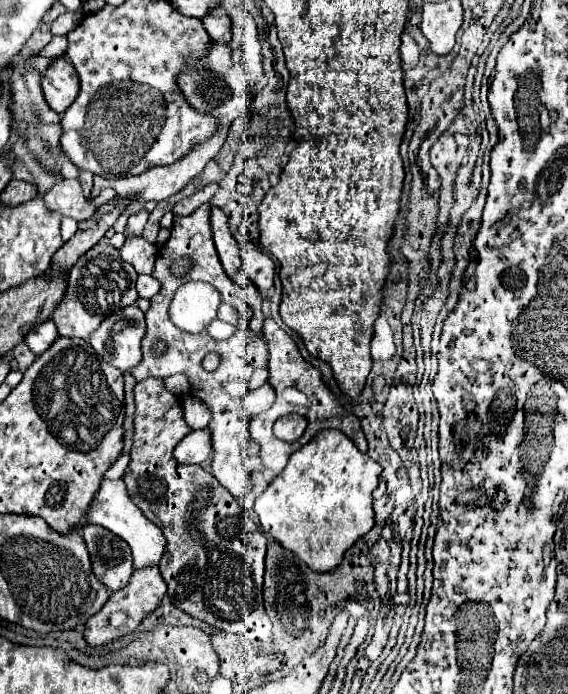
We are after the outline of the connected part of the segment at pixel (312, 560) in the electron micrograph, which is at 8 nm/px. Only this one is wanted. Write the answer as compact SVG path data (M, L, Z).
M326 428L320 430L308 444L298 448L286 468L268 484L262 496L256 498L254 512L260 518L260 524L266 534L274 536L284 548L294 552L300 560L304 560L316 572L330 572L342 562L344 552L368 530L374 526L374 510L372 510L372 492L378 486L382 466L374 462L368 454L360 452L356 444L340 430Z

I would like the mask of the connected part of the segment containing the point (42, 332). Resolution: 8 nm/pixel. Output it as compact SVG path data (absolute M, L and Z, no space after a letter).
M46 320L46 322L38 324L34 330L28 332L26 338L24 338L24 342L26 342L26 346L38 356L38 354L46 352L56 338L58 338L56 324L54 324L52 320Z

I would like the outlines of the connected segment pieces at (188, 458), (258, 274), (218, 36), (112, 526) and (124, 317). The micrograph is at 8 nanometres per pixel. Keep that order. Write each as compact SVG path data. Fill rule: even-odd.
M208 428L192 430L186 434L174 448L174 458L182 464L202 464L212 454L212 446L208 442Z
M240 232L236 234L236 238L240 240L240 248L242 248L242 262L244 262L244 272L248 274L248 278L256 284L256 288L266 294L266 290L272 288L274 284L274 260L270 256L266 256L264 252L260 252L250 240L248 236L242 236Z
M204 16L202 18L204 28L208 30L212 42L216 44L224 44L228 42L228 16Z
M108 478L102 480L100 490L96 492L94 500L90 502L90 508L88 508L88 514L86 514L86 522L104 526L104 528L112 530L116 536L120 536L122 540L126 540L128 546L132 548L134 568L144 568L144 566L158 564L162 554L164 554L166 540L162 536L162 530L154 522L150 522L134 502L130 502L130 496L128 496L128 490L124 486L124 480L108 480Z
M132 304L106 318L96 332L90 334L88 342L104 358L104 362L128 372L142 358L140 340L144 336L146 322L144 312Z

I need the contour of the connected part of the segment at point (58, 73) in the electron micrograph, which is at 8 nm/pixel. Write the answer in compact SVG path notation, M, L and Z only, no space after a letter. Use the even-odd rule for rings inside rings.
M64 56L52 60L48 70L42 74L40 84L48 106L58 114L62 114L76 100L76 94L80 90L78 74L72 62L68 62Z

